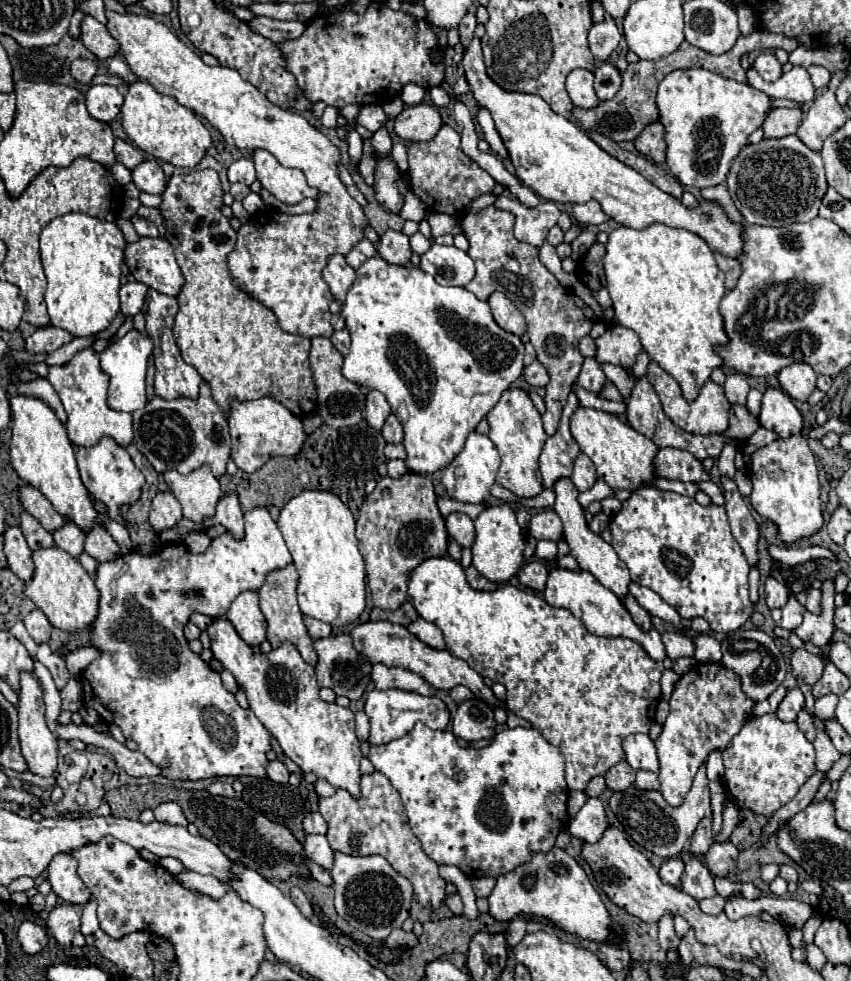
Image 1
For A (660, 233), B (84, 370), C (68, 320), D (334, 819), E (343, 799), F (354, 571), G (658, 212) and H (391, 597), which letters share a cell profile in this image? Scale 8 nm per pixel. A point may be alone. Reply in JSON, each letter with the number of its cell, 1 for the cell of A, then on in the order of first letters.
{"A":1,"B":2,"C":3,"D":4,"E":4,"F":5,"G":6,"H":7}

